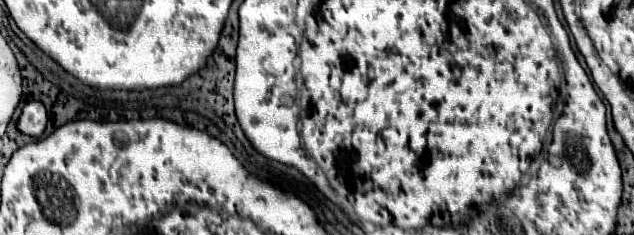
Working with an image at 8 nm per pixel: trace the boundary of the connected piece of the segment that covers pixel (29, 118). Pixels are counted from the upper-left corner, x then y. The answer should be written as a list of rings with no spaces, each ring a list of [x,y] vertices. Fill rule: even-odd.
[[[28,102],[18,120],[18,130],[28,136],[40,136],[46,128],[46,108],[40,102]]]

